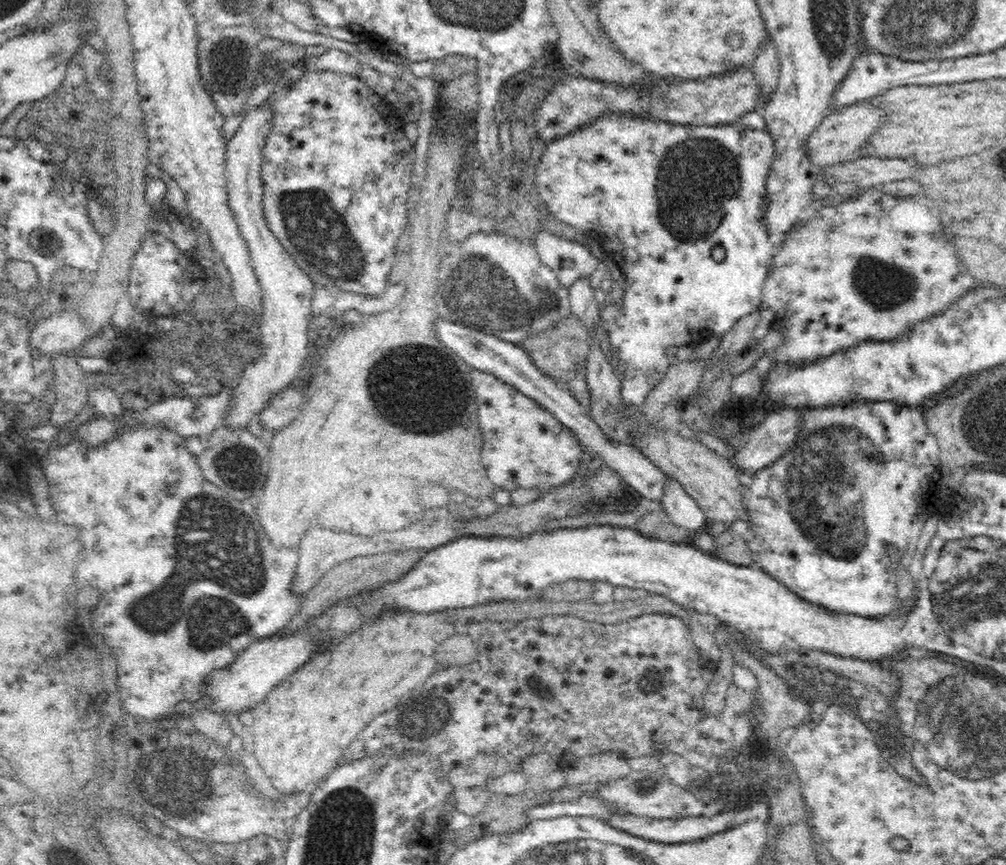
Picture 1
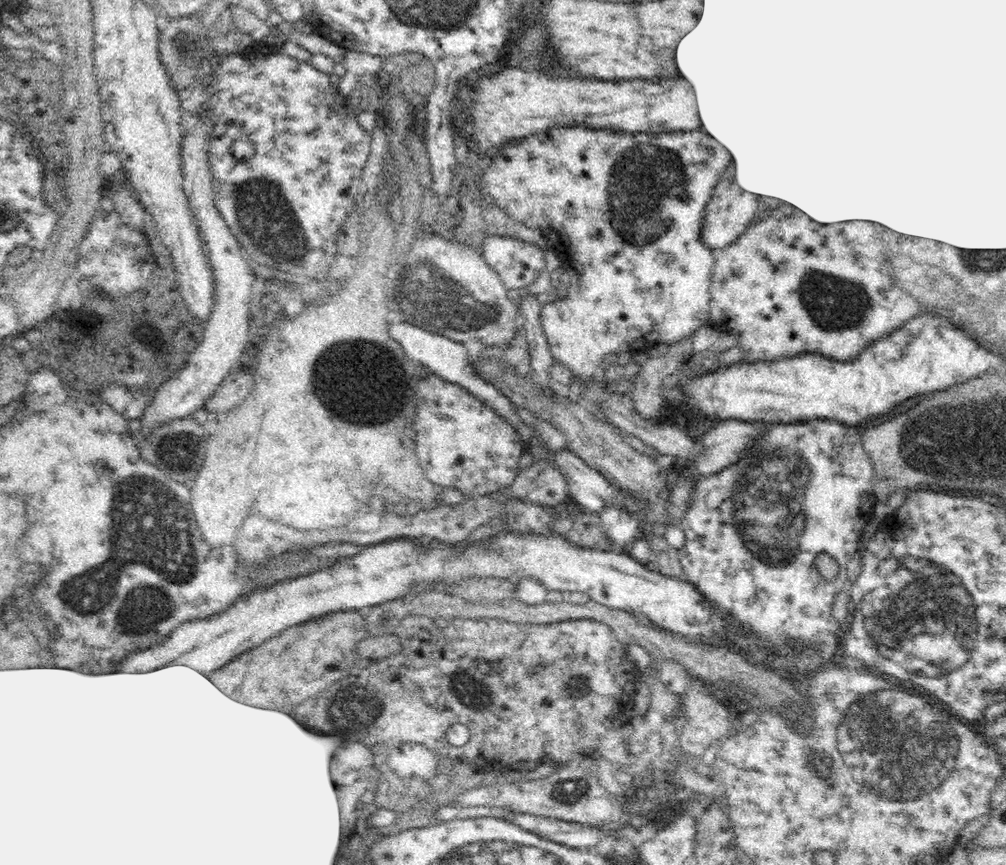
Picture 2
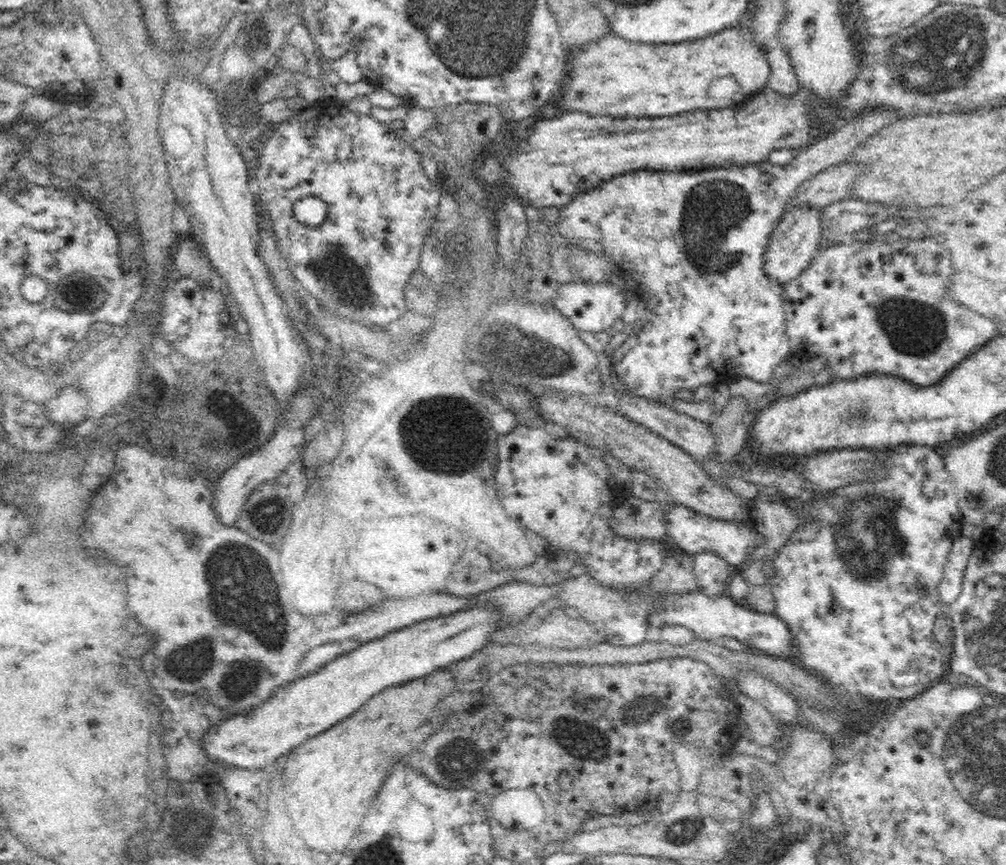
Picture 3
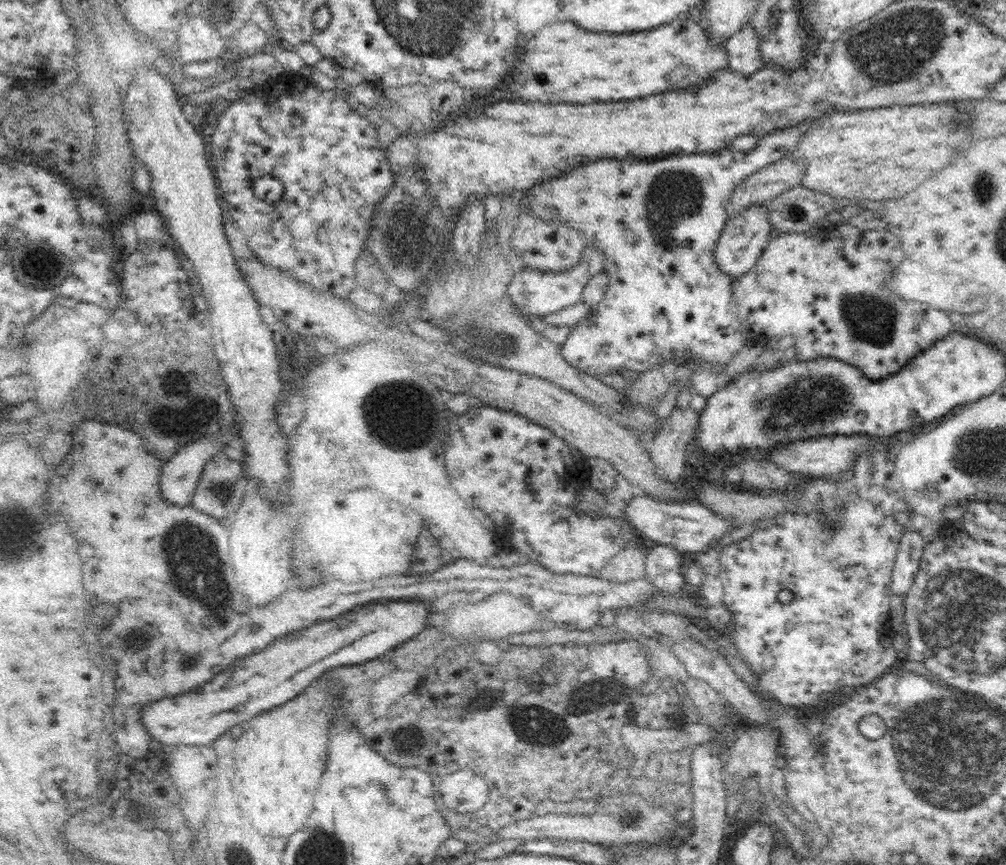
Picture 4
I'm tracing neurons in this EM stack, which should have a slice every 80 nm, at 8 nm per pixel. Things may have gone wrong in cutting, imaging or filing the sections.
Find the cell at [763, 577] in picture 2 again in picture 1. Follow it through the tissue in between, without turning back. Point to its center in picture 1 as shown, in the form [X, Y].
[862, 476]

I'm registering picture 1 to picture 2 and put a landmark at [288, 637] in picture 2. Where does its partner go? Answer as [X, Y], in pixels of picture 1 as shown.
[357, 646]

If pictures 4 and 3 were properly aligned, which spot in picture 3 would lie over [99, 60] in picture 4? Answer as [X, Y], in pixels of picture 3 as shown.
[137, 85]

